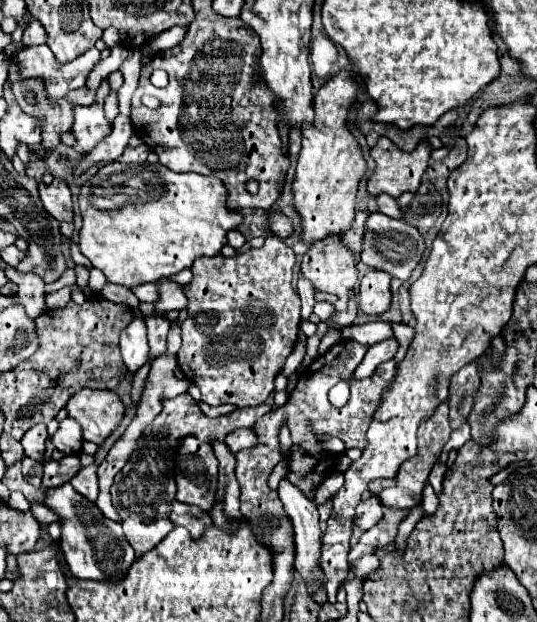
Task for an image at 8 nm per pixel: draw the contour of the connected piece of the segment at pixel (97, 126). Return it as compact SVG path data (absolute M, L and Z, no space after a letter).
M103 80L101 88L97 90L97 98L91 106L75 106L75 122L71 134L77 140L73 150L79 152L81 156L89 154L99 142L103 142L103 138L111 134L111 122L103 112L107 94L109 94L109 86Z

